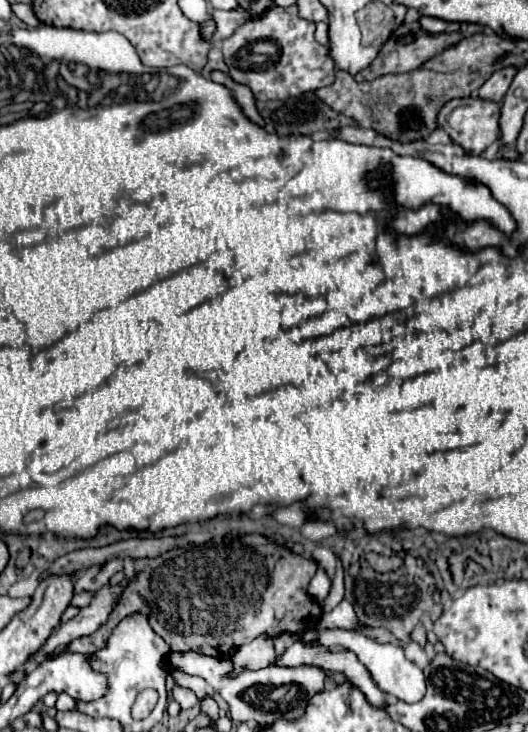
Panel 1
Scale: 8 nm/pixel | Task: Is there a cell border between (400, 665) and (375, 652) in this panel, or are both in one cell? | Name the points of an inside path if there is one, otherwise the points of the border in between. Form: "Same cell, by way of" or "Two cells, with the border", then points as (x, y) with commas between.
Same cell, by way of (390, 657)

